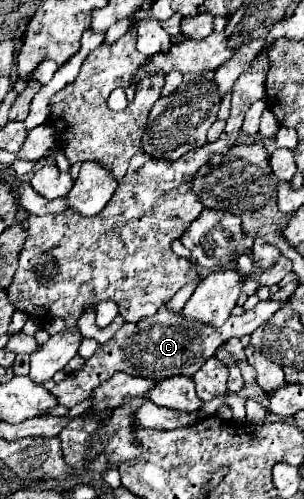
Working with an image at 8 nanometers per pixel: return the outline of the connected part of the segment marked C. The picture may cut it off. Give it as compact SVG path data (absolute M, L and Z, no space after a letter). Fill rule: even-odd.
M267 300L259 302L253 310L243 312L241 316L229 316L227 322L221 328L197 324L193 320L185 320L179 314L173 314L167 306L161 306L161 310L149 318L141 320L139 324L125 324L109 342L101 344L97 352L85 362L85 366L77 372L71 372L63 382L59 382L51 392L59 398L59 402L67 408L73 408L75 404L83 402L91 392L99 386L99 382L105 382L113 376L113 372L127 372L133 376L149 376L149 378L169 378L175 374L193 376L207 358L215 354L215 350L229 338L243 338L251 334L255 328L259 328L263 322L271 318L273 312L277 312L283 302Z

